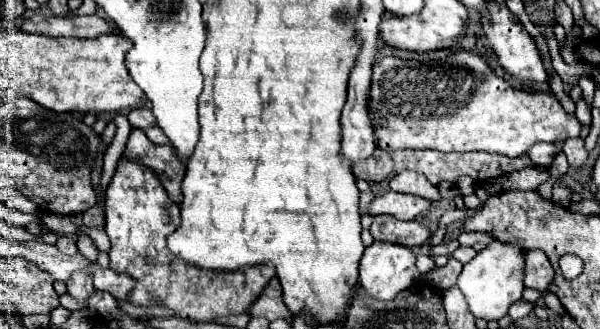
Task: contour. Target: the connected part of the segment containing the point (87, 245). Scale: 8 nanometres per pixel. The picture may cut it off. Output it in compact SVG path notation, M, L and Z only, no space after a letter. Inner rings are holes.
M78 232L78 240L76 240L76 244L78 244L78 252L80 252L82 256L86 256L86 258L92 260L92 262L96 262L98 248L96 248L96 244L94 244L86 234Z

